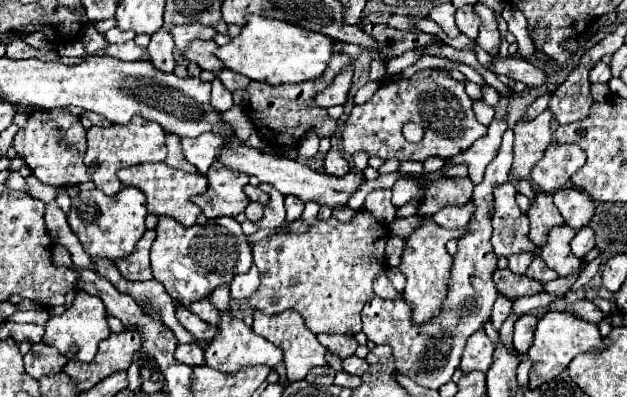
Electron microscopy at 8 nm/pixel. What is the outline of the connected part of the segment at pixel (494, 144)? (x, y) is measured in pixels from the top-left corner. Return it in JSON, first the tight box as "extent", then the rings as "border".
{"extent":[450,137,502,185],"border":[[[482,137],[478,139],[470,151],[462,153],[462,155],[456,155],[450,161],[450,165],[458,165],[458,163],[466,163],[468,169],[470,169],[470,179],[474,185],[478,185],[484,177],[484,169],[488,167],[488,163],[492,161],[492,157],[496,157],[498,149],[500,149],[500,143],[502,139],[492,139],[492,137]]]}

